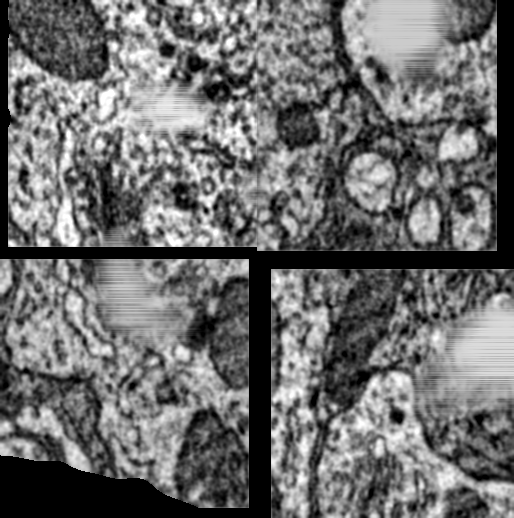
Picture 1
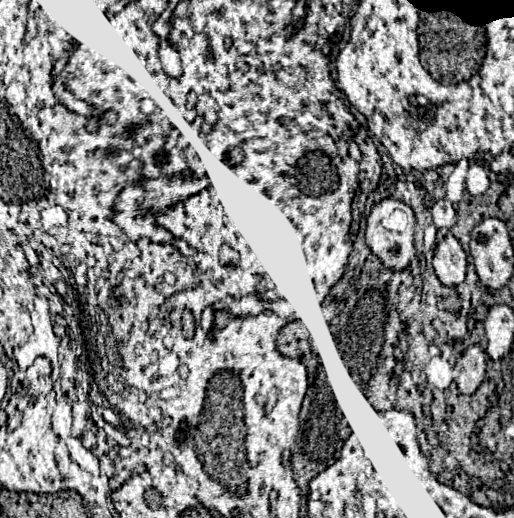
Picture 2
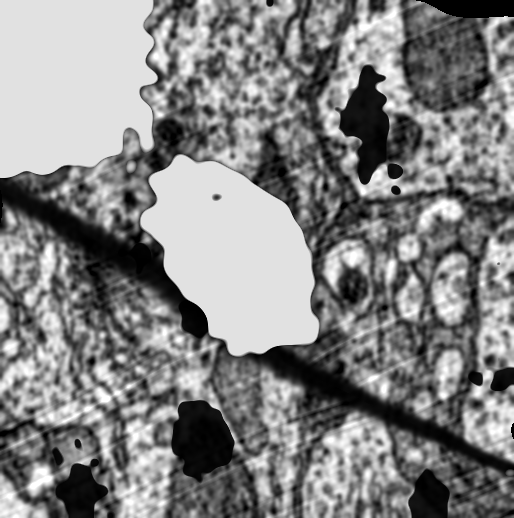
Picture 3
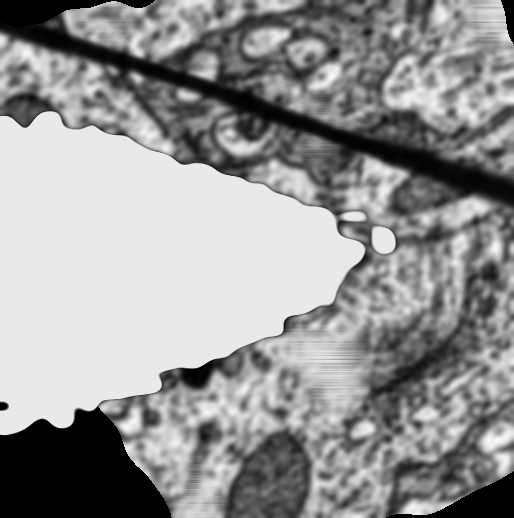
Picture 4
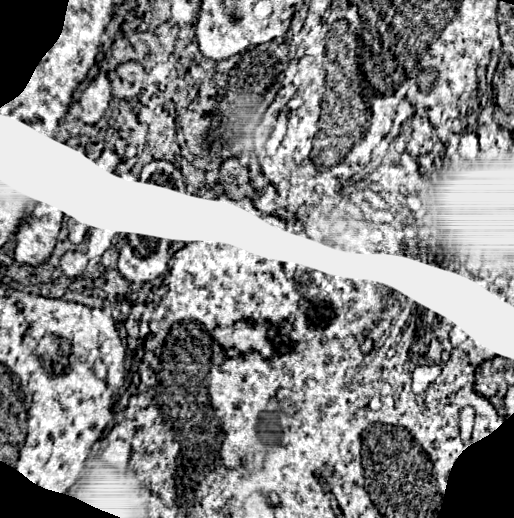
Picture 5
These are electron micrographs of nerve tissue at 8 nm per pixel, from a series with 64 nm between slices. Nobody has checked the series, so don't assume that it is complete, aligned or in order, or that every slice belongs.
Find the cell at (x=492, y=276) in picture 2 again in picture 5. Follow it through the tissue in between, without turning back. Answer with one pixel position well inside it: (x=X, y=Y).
(x=36, y=237)

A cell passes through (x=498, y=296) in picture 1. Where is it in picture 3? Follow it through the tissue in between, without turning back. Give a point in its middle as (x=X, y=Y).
(x=450, y=363)

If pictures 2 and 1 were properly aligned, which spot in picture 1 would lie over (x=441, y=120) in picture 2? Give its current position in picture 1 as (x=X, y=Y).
(x=442, y=75)

